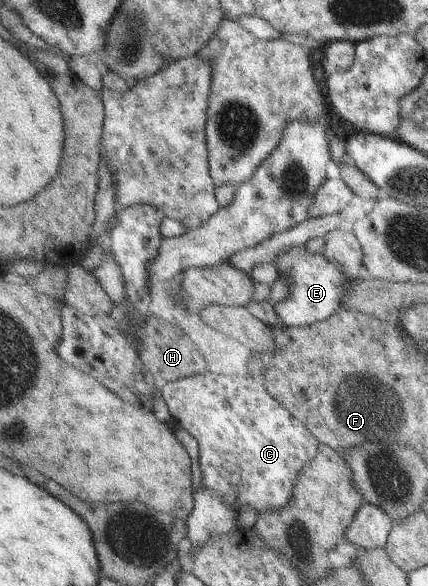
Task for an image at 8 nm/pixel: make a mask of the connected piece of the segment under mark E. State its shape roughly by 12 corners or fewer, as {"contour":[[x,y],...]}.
{"contour":[[323,252],[275,260],[291,295],[272,309],[286,327],[330,319],[350,278]]}

